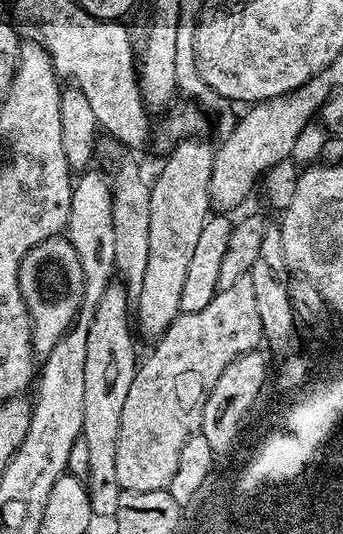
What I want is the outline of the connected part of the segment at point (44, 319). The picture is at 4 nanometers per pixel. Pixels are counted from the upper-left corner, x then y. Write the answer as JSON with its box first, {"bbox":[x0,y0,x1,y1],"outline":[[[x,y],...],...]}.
{"bbox":[18,236,84,354],"outline":[[[67,236],[46,239],[26,254],[18,269],[18,287],[32,320],[32,347],[37,354],[48,354],[76,320],[84,294],[82,263]]]}

